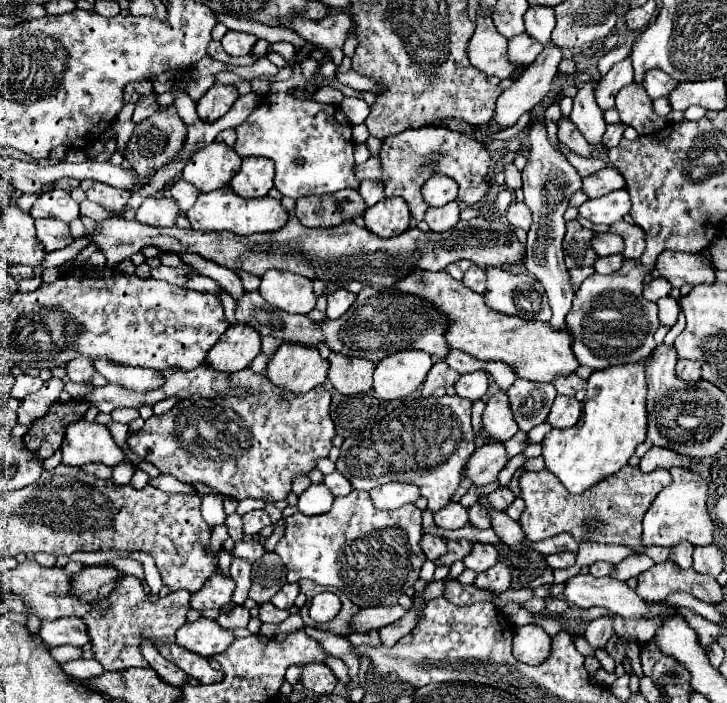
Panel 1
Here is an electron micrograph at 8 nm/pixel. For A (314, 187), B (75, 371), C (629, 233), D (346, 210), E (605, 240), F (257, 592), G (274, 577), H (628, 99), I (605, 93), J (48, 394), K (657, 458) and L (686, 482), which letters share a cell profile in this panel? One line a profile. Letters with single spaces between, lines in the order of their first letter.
A
B
C
D
E
F G
H
I
J
K
L

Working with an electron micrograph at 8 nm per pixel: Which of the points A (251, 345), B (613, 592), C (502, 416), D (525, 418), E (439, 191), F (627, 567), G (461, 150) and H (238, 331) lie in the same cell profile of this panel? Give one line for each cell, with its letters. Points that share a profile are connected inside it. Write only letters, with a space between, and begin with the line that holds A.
A H
B
C
D
E
F
G

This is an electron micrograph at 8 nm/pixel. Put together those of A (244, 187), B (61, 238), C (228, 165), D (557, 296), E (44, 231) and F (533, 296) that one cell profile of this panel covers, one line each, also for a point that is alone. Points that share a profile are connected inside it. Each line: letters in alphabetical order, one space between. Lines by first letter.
A
B E
C
D
F

